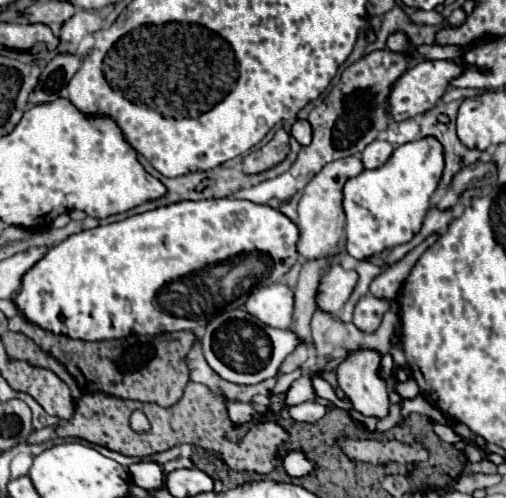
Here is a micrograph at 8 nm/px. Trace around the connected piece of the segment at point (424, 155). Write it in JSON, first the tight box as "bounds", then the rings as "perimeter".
{"bounds":[343,137,443,261],"perimeter":[[[423,137],[399,145],[389,161],[373,171],[363,171],[361,175],[345,183],[343,209],[347,215],[347,253],[359,261],[367,261],[385,249],[407,243],[421,229],[423,217],[429,209],[429,197],[437,189],[439,177],[443,173],[443,149],[433,137]]]}

